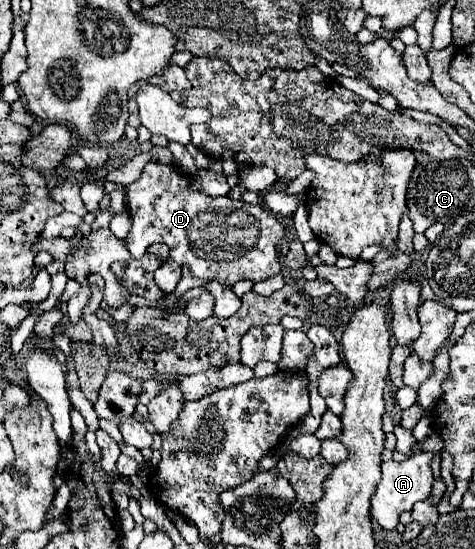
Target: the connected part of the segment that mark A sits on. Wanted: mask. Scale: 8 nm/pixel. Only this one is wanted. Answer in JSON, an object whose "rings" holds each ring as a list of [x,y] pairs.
{"rings":[[[423,449],[421,453],[409,457],[403,463],[397,461],[387,461],[381,465],[381,483],[377,485],[377,491],[371,499],[371,517],[379,523],[379,527],[393,531],[399,523],[399,515],[403,511],[411,511],[411,507],[417,501],[425,501],[431,495],[431,485],[433,485],[433,473],[431,473],[431,457],[433,453]]]}

